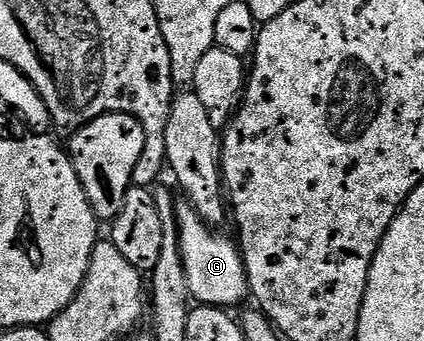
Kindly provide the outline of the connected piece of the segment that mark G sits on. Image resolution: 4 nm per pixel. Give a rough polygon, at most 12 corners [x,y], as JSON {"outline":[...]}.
{"outline":[[176,204],[189,294],[233,309],[250,294],[240,246]]}

